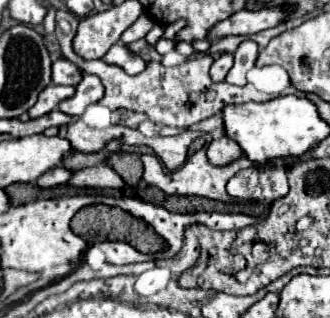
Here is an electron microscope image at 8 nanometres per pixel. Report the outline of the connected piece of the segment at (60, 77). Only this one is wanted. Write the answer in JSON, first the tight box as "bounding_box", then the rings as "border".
{"bounding_box":[51,58,81,86],"border":[[[59,58],[53,62],[53,74],[51,74],[53,84],[71,84],[77,86],[77,80],[81,80],[81,68],[75,66],[73,62]]]}

